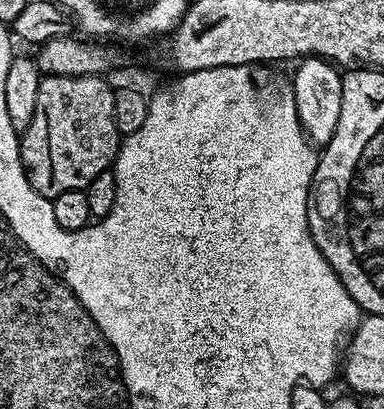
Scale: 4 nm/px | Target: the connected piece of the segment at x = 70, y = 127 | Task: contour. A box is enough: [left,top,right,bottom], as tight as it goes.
[19,74,122,200]

